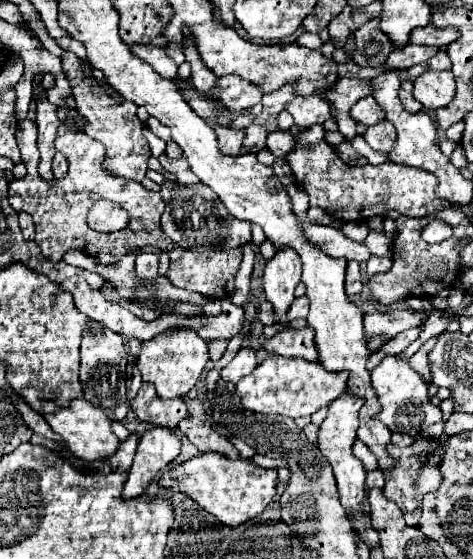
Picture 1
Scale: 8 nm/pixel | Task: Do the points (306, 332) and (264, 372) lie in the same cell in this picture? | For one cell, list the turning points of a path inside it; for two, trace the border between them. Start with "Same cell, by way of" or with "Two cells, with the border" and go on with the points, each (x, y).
Two cells, with the border (271, 354), (282, 355), (283, 357), (302, 357), (309, 361), (319, 361)

